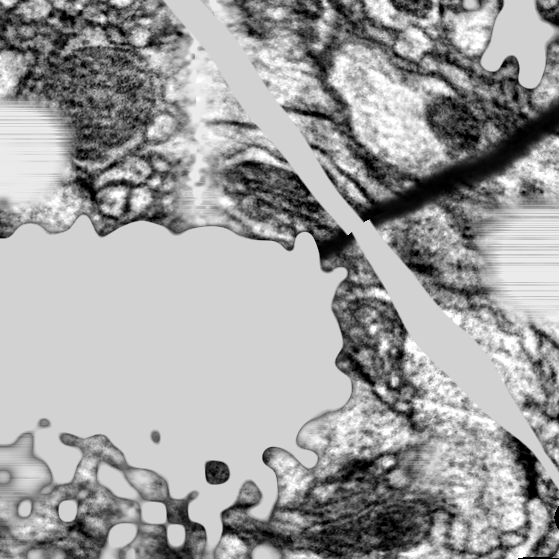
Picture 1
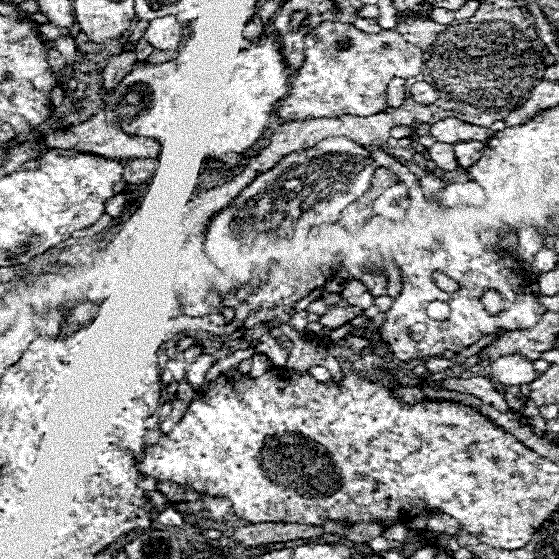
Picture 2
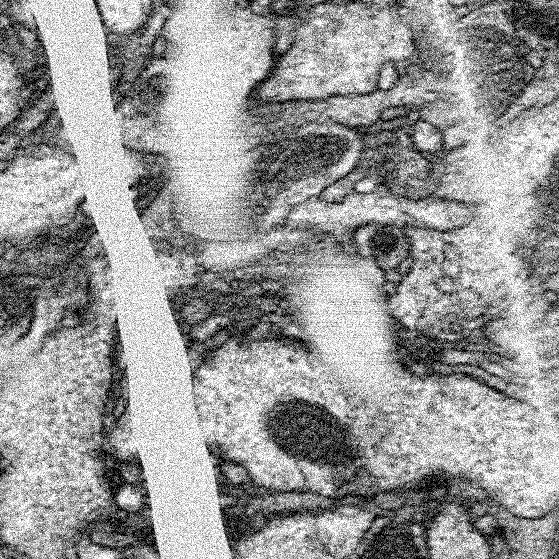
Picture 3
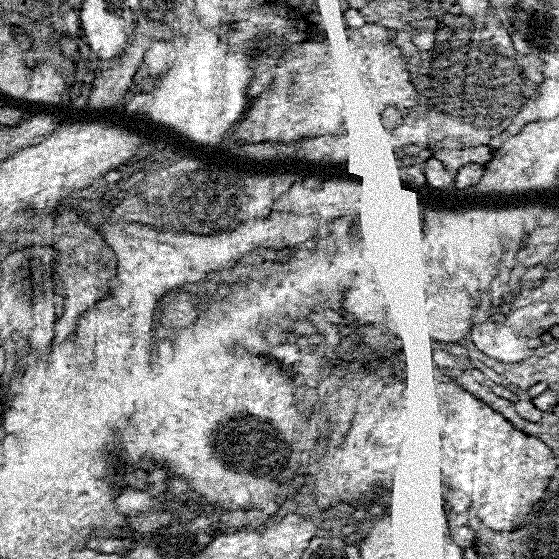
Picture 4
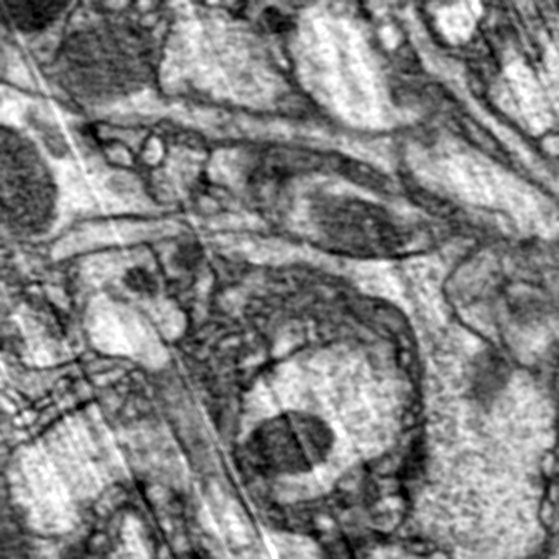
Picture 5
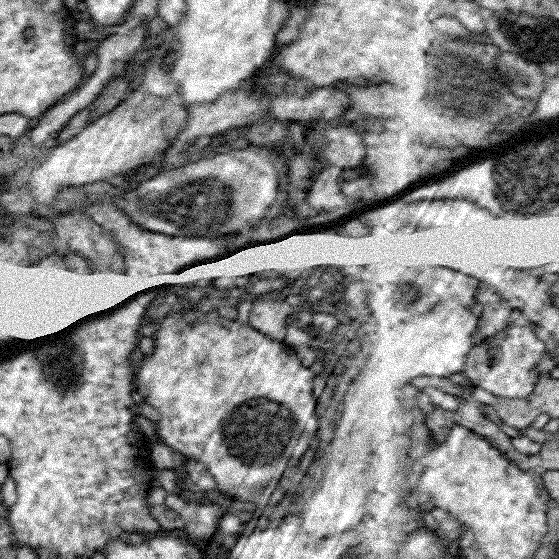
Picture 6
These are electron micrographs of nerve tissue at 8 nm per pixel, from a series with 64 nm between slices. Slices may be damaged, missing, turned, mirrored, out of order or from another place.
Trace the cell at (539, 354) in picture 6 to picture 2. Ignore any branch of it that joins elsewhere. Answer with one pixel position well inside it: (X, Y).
(510, 371)

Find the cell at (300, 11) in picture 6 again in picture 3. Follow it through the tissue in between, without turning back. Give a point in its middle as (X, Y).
(281, 0)

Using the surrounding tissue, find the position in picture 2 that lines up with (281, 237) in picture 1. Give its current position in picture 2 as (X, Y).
(313, 221)

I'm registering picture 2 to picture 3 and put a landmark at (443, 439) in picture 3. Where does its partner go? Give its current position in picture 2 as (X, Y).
(428, 467)

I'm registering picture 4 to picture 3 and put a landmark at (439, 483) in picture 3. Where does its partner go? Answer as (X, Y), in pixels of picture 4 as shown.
(376, 501)

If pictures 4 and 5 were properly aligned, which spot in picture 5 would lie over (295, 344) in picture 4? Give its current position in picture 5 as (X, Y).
(240, 355)

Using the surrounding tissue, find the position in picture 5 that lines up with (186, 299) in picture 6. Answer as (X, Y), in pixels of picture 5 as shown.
(366, 311)

